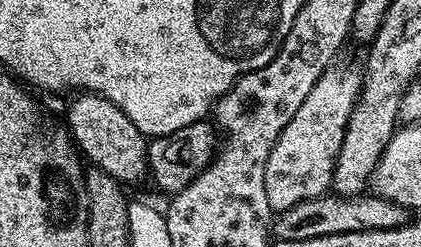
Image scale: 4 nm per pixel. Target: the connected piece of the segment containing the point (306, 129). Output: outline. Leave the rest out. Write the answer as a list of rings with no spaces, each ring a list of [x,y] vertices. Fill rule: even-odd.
[[[330,67],[325,70],[325,74],[317,81],[315,87],[311,87],[311,95],[307,95],[307,99],[303,99],[303,107],[299,107],[299,111],[295,111],[295,115],[291,119],[291,123],[287,123],[287,127],[283,127],[283,131],[279,135],[279,139],[274,141],[273,149],[269,152],[267,159],[267,167],[265,168],[265,186],[267,187],[267,203],[272,207],[274,214],[287,211],[291,207],[295,207],[295,203],[303,203],[303,199],[315,199],[316,197],[324,197],[330,192],[333,183],[333,168],[337,162],[337,157],[341,153],[343,147],[343,135],[347,131],[347,123],[351,119],[351,111],[355,107],[357,97],[361,94],[362,74],[357,73],[353,69],[337,69],[338,67]]]

